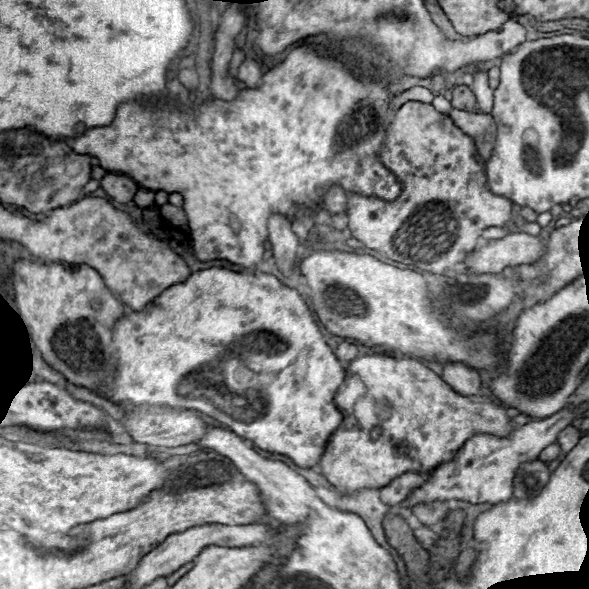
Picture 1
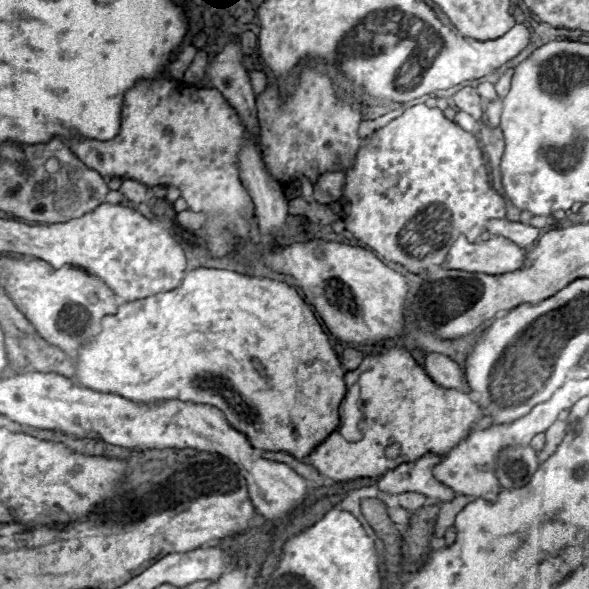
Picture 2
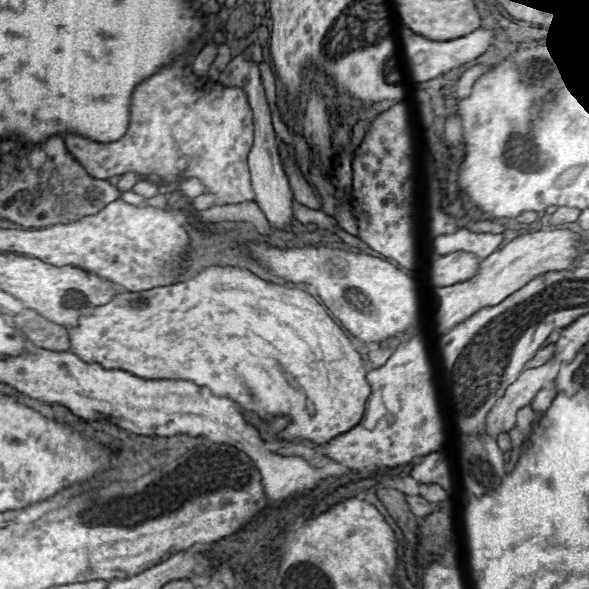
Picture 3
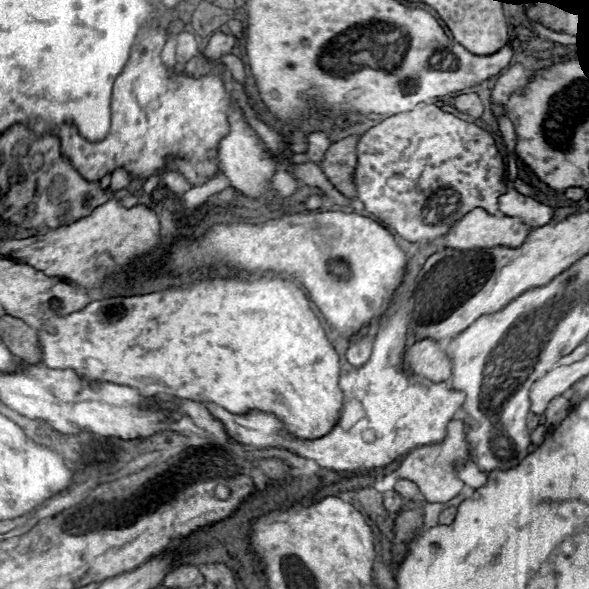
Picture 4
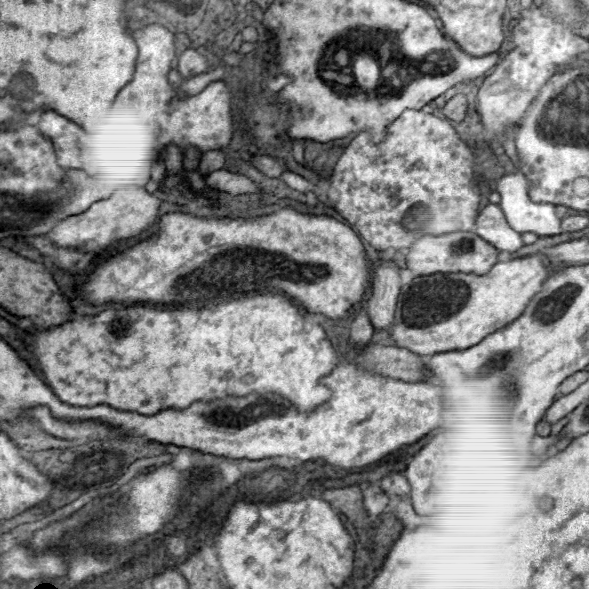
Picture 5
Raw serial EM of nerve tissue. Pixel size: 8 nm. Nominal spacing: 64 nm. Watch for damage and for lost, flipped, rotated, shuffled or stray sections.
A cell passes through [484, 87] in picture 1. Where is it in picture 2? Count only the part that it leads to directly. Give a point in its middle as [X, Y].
[494, 111]

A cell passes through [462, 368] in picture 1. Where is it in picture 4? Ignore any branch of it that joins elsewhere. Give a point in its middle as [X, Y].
[423, 358]

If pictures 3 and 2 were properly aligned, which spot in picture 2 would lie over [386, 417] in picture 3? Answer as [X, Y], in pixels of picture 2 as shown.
[361, 422]

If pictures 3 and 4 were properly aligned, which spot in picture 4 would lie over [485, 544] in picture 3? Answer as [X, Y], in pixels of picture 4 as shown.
[508, 520]

